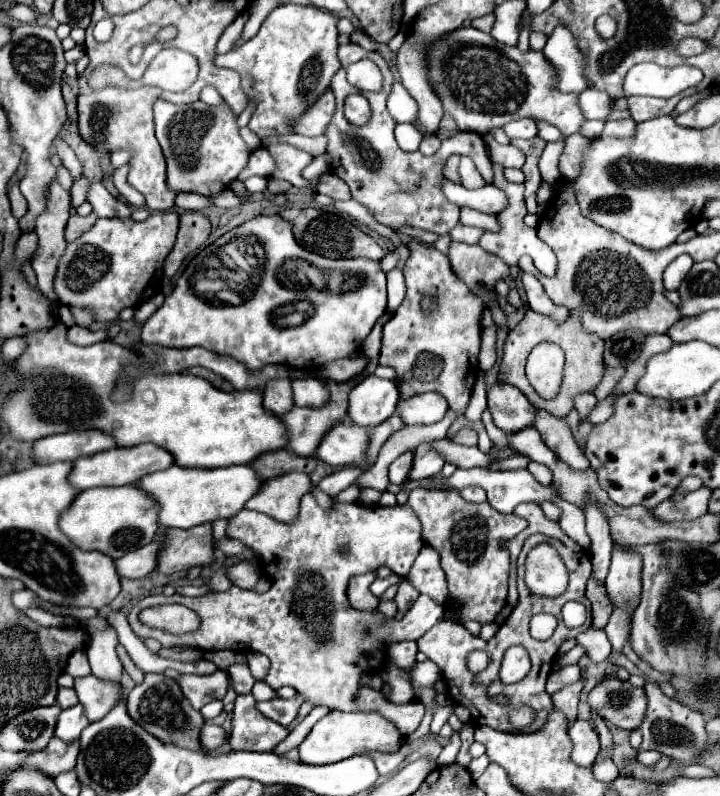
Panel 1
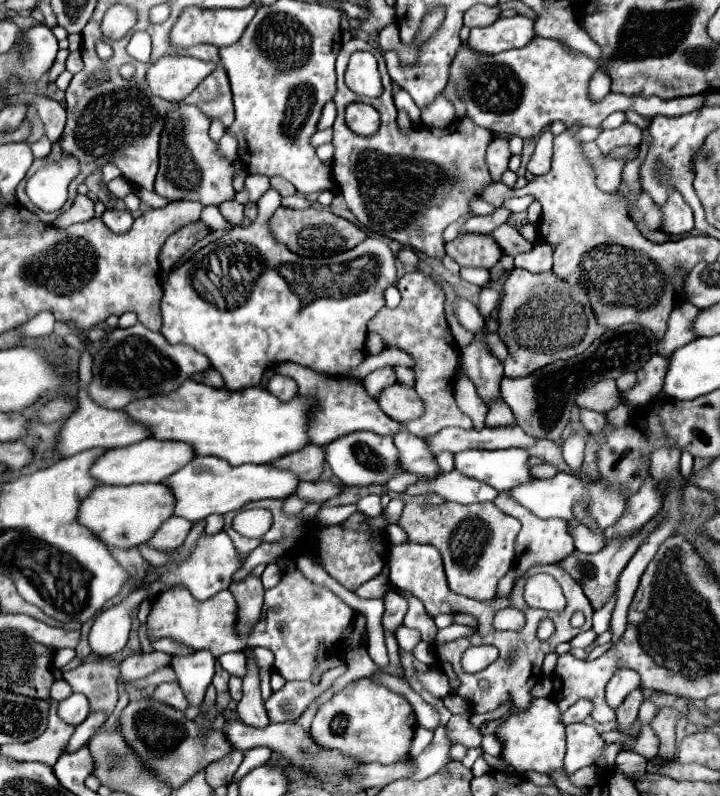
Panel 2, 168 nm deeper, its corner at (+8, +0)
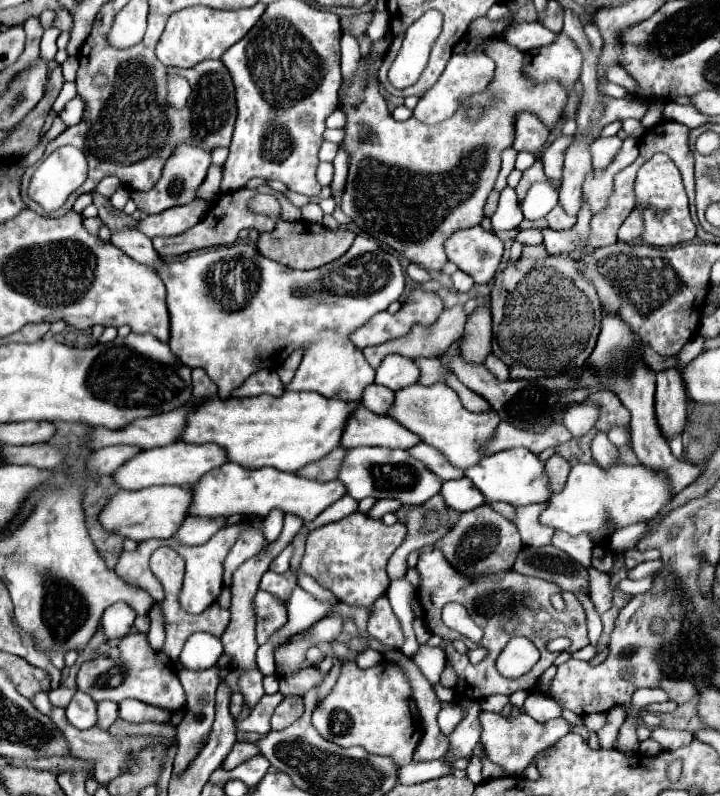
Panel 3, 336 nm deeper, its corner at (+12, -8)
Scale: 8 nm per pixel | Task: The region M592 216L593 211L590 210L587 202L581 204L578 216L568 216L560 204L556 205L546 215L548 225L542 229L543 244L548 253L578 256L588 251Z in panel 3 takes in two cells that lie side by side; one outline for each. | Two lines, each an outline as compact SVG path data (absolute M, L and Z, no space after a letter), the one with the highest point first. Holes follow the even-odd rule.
M587 202L581 204L576 224L569 229L554 230L549 227L542 229L543 244L551 255L569 254L578 256L588 251L587 243L591 230L593 211Z
M558 204L546 215L545 219L548 224L547 227L554 230L565 230L576 224L577 216L568 216Z

